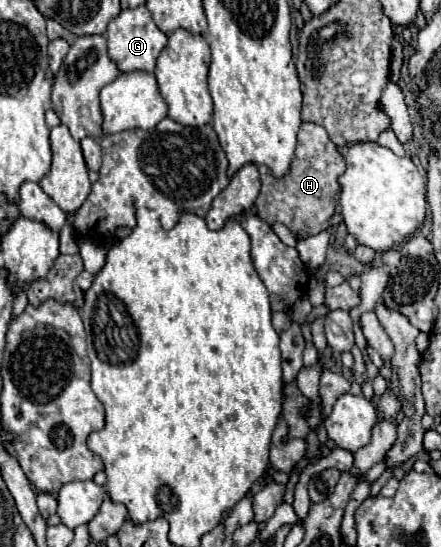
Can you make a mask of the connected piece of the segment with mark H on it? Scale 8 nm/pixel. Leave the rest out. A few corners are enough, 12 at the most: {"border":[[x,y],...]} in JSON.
{"border":[[299,129],[289,175],[259,167],[257,215],[297,239],[329,229],[345,159]]}

